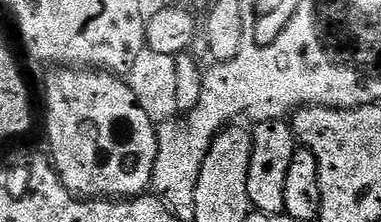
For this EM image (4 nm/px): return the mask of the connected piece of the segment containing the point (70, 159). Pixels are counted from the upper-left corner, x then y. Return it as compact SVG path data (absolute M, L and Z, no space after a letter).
M60 66L44 80L50 163L75 196L115 200L147 193L158 156L157 125L140 108L130 86L105 70Z

